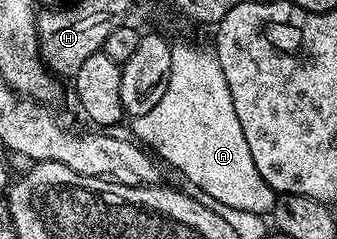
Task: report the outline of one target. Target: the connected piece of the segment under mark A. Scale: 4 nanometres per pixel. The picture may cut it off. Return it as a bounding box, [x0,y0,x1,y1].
[132,43,278,216]

